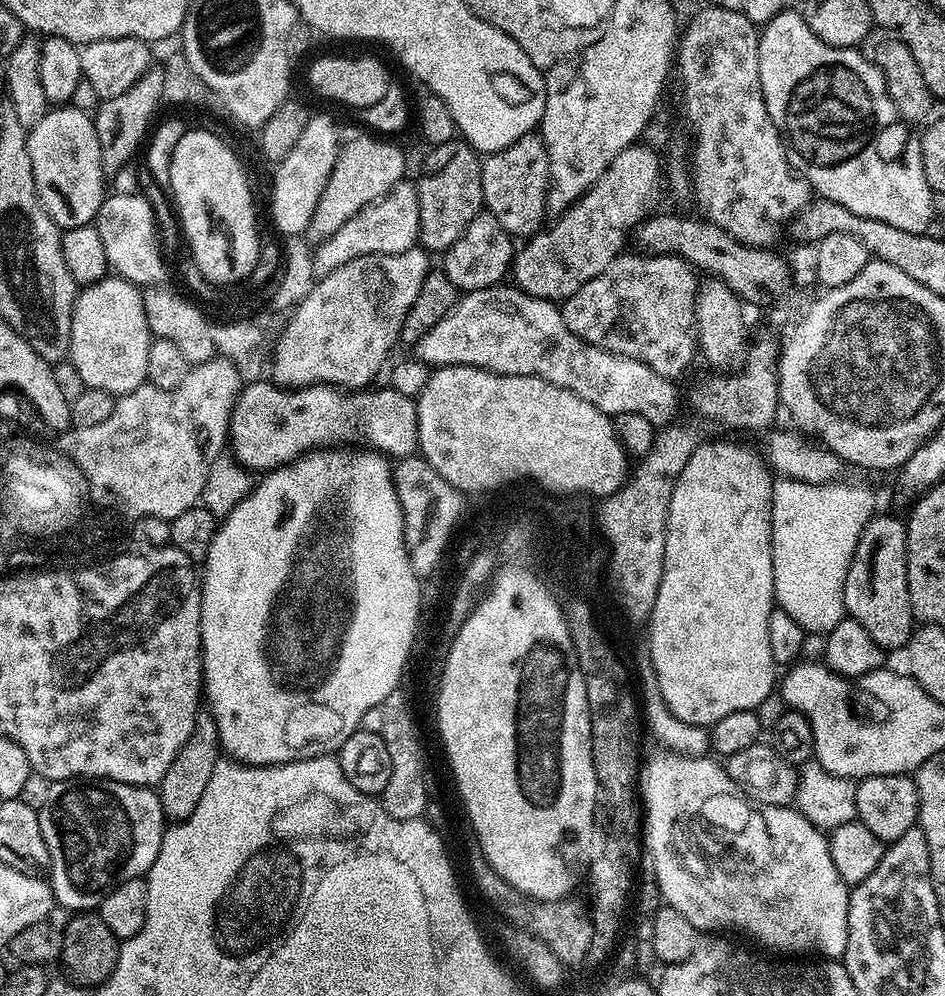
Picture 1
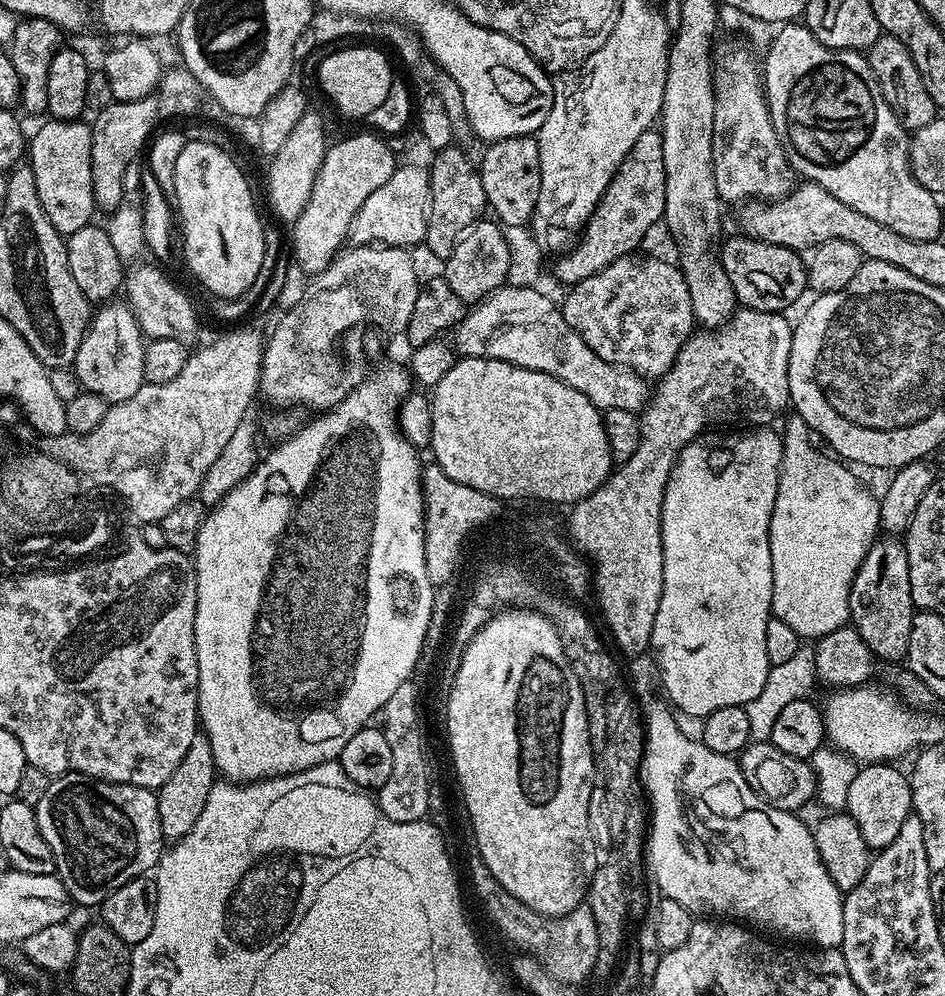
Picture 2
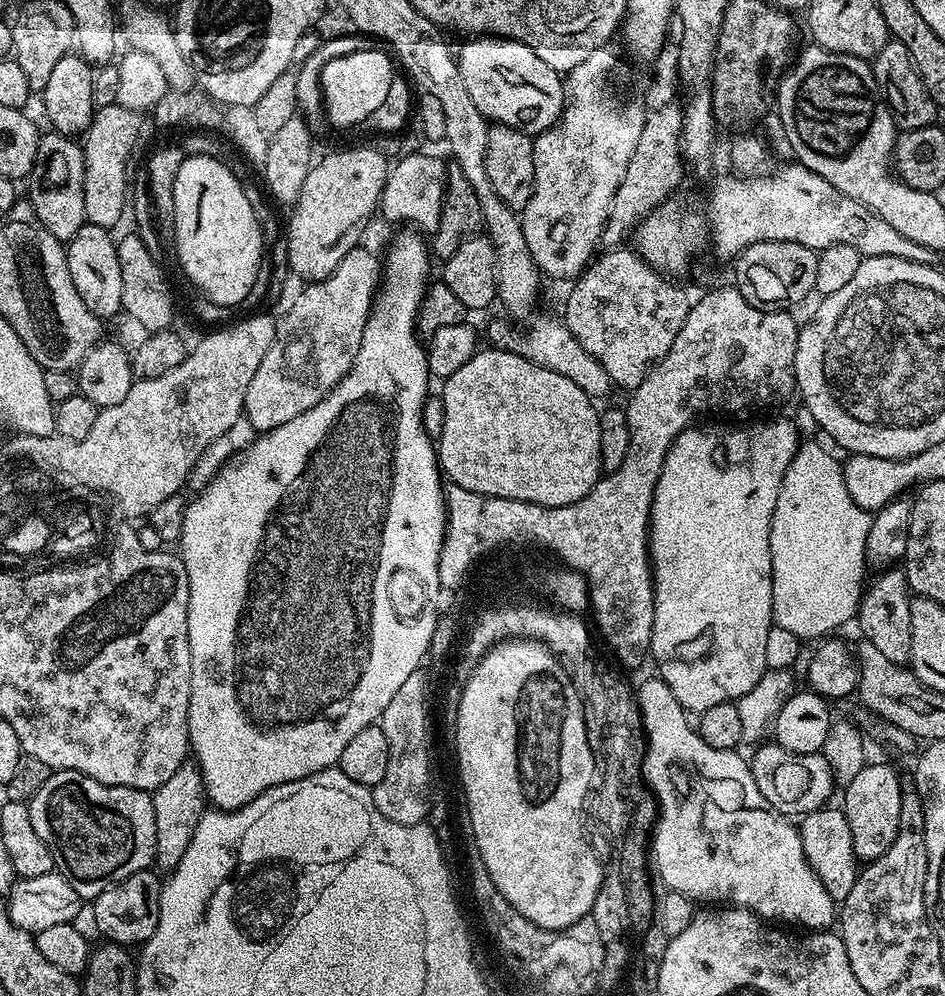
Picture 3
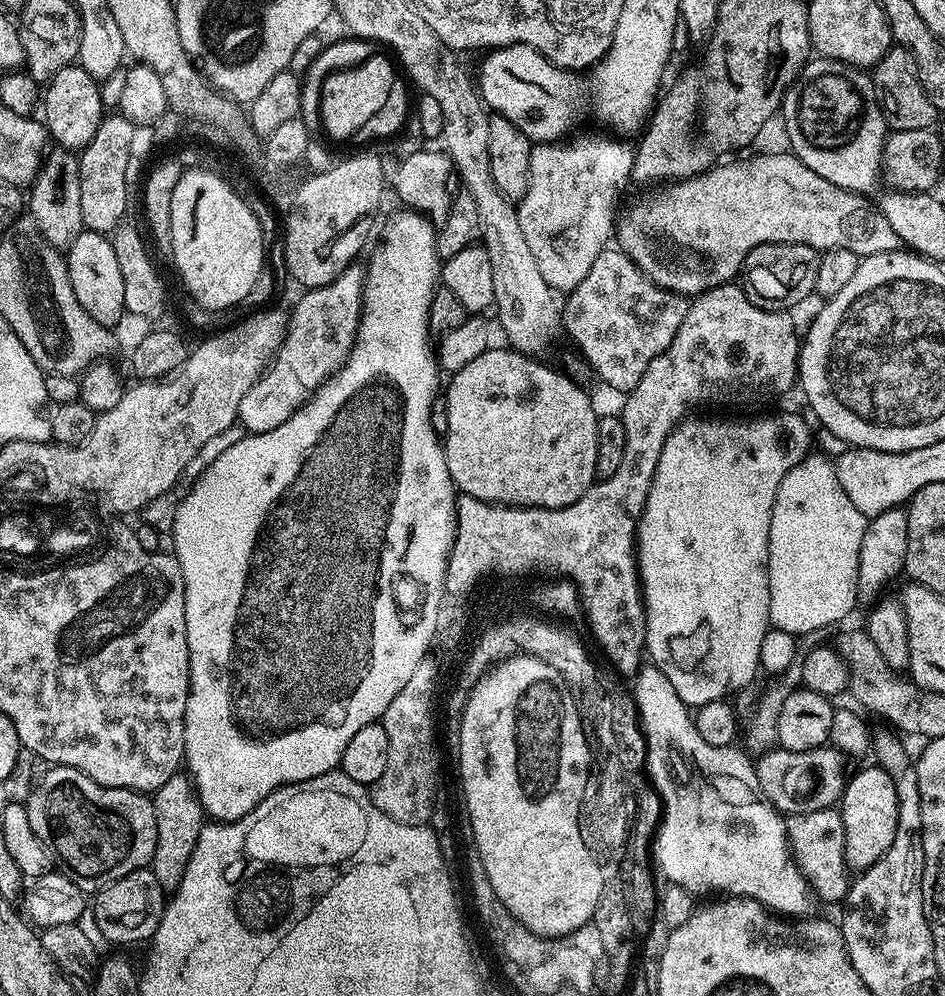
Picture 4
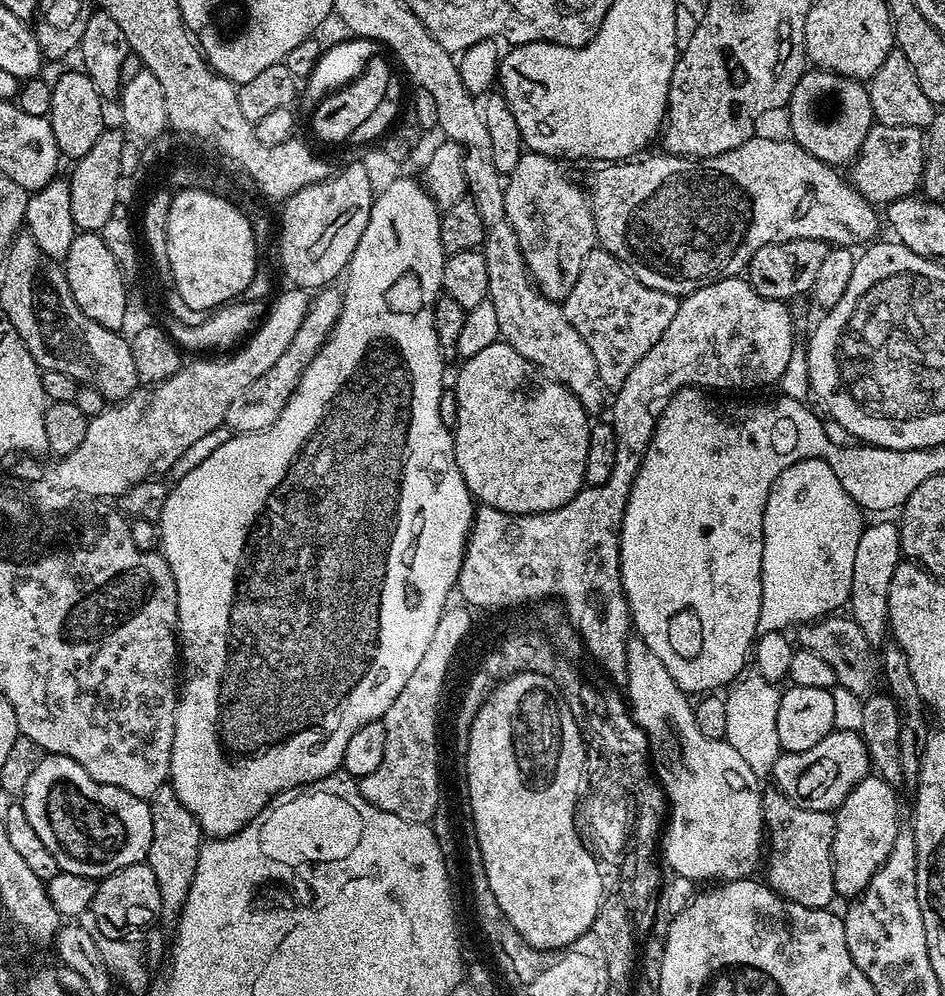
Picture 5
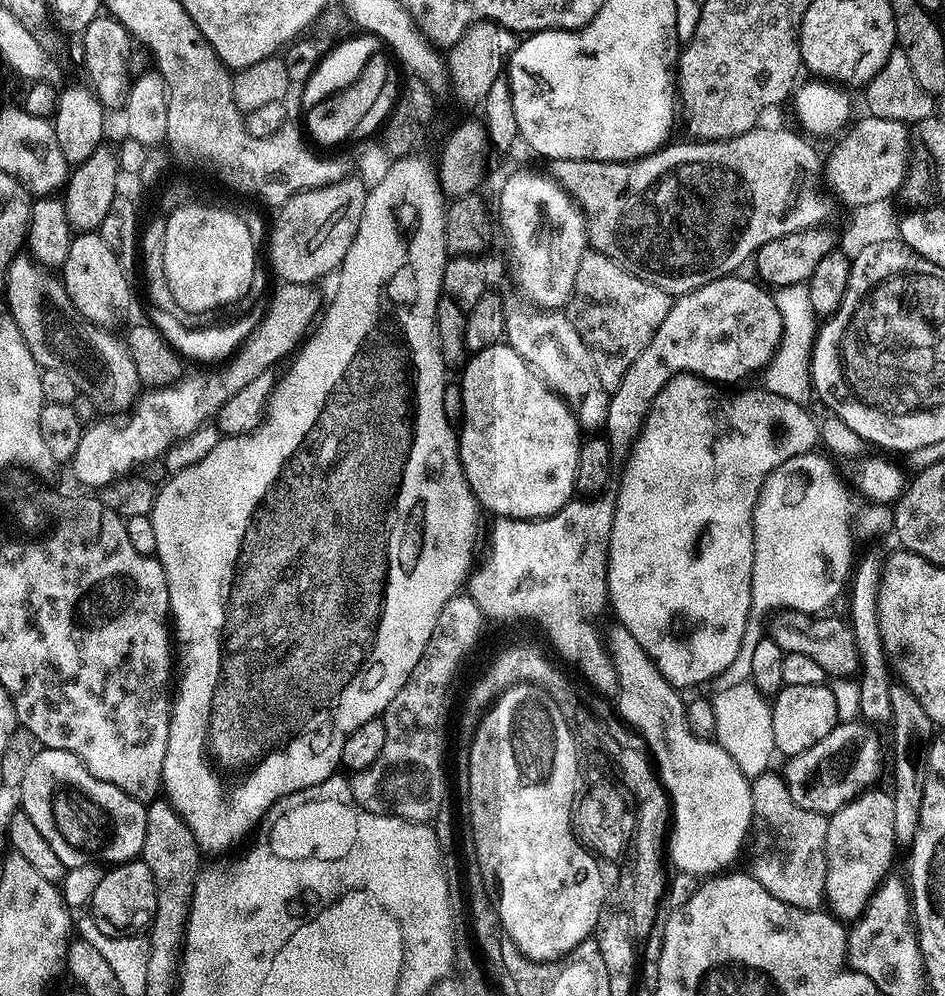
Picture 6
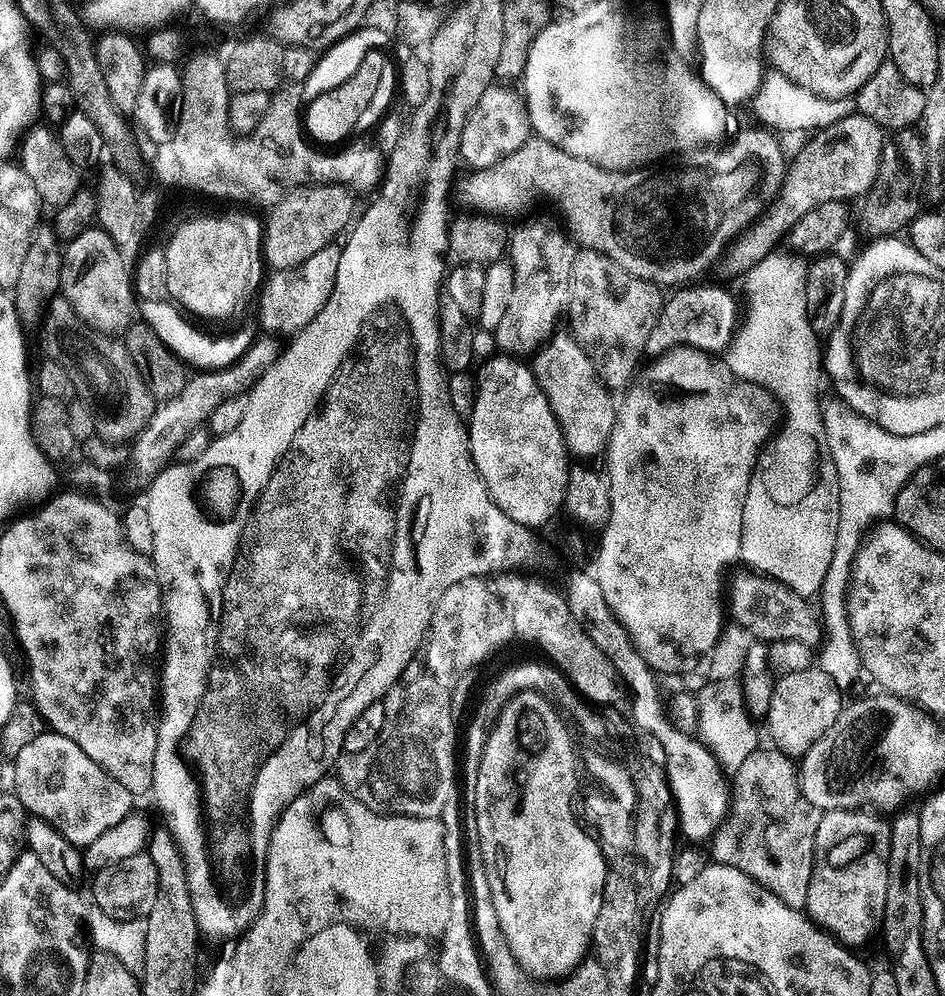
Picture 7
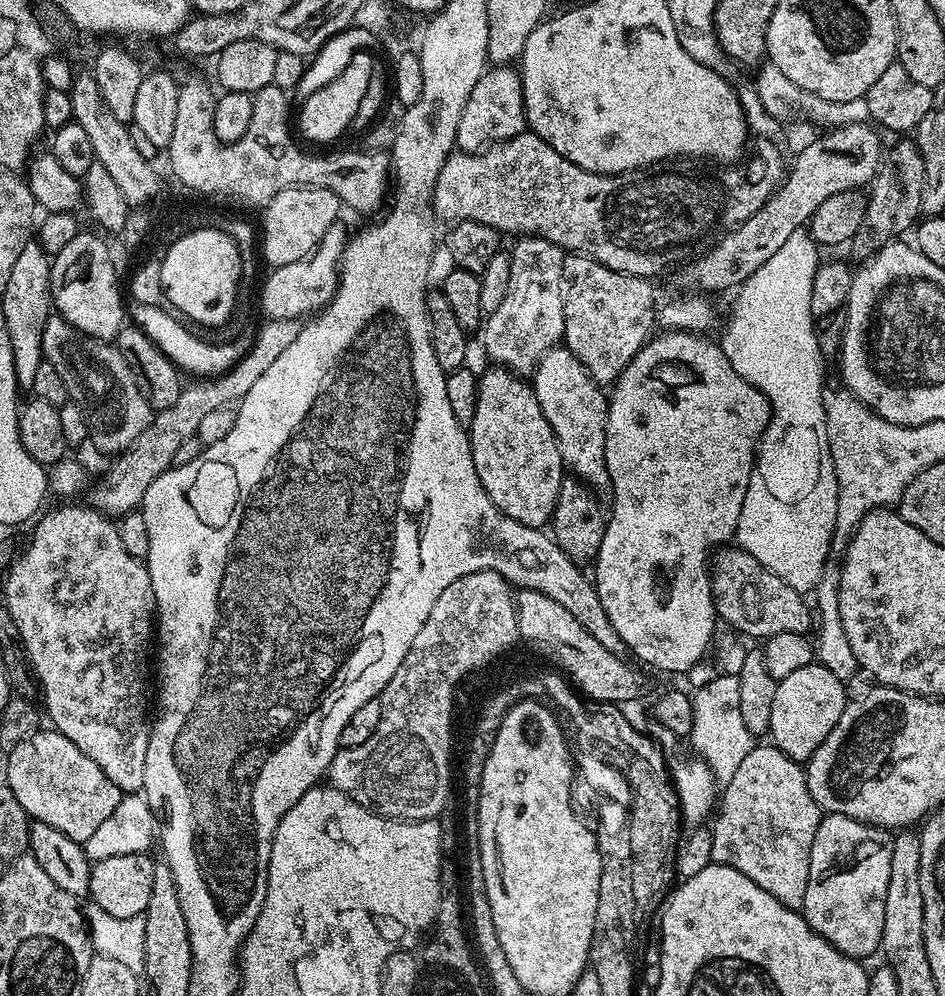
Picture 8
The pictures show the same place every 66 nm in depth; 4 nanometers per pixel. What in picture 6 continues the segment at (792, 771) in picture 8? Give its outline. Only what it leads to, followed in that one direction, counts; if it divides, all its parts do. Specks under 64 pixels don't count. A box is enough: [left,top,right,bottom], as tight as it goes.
[746,770,828,909]

